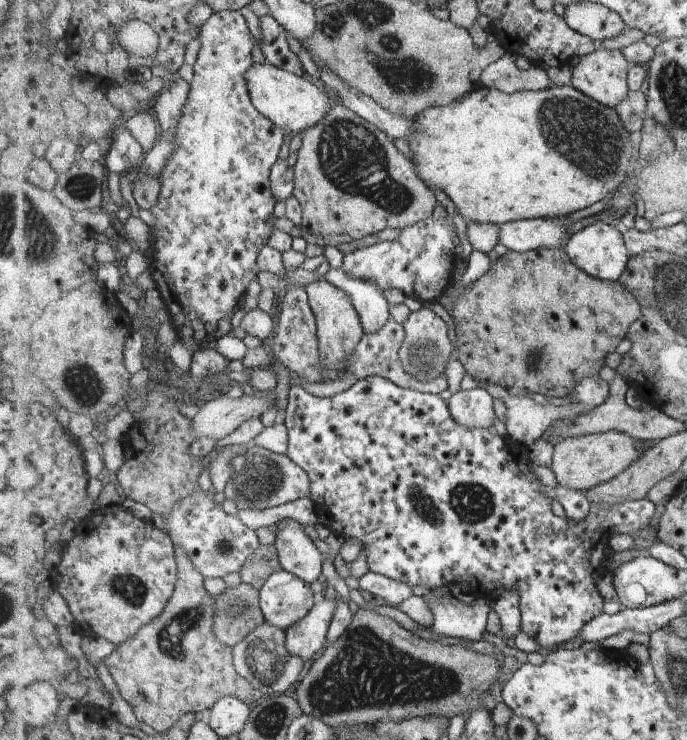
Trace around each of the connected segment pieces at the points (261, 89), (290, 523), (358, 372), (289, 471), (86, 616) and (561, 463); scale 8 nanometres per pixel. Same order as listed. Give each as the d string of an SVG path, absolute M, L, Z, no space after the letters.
M265 61L253 64L245 75L255 108L287 134L303 134L319 124L333 108L334 102L320 83L308 76L297 76Z
M281 520L275 545L282 568L311 584L323 574L325 556L321 555L313 540L305 534L304 528L297 520Z
M391 318L379 332L369 332L369 334L363 335L359 346L355 348L355 352L349 356L349 362L343 364L343 368L347 370L348 374L356 376L358 380L367 378L367 376L383 376L387 377L387 380L392 380L395 384L406 389L436 395L445 392L447 386L449 386L449 382L447 382L447 378L444 376L439 377L439 380L420 381L406 371L405 365L401 360L401 350L405 342L406 328L404 325L399 324L399 321Z
M249 446L245 454L239 454L231 462L231 480L223 490L224 498L231 500L239 510L263 510L289 504L310 494L309 474L289 455L272 452L261 446Z
M122 506L97 510L95 516L90 515L76 525L75 533L75 540L67 546L66 551L58 552L45 581L67 599L75 616L75 630L86 636L101 636L118 646L155 620L174 595L178 583L174 541L165 530L159 530L150 521L133 516Z
M620 431L568 437L554 446L551 470L561 487L587 492L610 482L634 463L639 463L648 452L644 442L645 440L633 439L629 434Z

